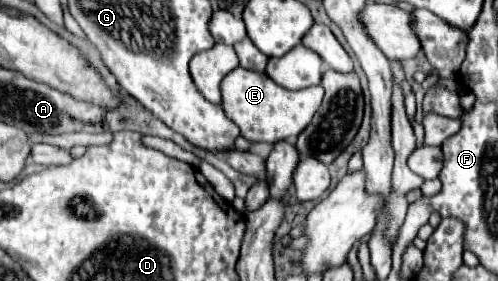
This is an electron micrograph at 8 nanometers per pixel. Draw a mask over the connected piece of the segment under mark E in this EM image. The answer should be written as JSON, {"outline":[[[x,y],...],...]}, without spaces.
{"outline":[[[243,67],[233,69],[221,83],[223,95],[223,109],[225,115],[239,127],[241,135],[247,141],[265,141],[277,143],[291,135],[299,135],[317,113],[323,101],[323,87],[307,87],[299,91],[289,91],[279,87],[273,79],[265,73],[247,71]]]}

